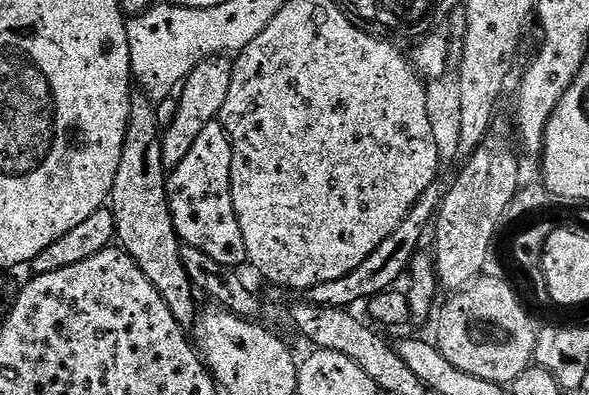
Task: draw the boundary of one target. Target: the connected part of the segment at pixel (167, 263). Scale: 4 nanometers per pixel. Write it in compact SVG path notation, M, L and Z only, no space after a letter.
M137 94L130 99L123 154L119 158L119 170L111 193L115 240L159 290L172 317L182 328L191 330L196 324L199 306L194 300L190 276L181 262L182 245L167 200L167 170L162 166L161 127L155 109L154 103L145 96Z

